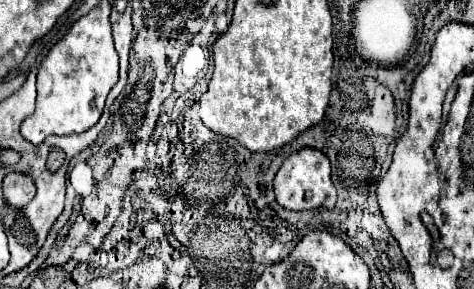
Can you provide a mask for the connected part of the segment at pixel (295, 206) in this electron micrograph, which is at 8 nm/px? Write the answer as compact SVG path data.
M304 147L300 151L292 153L282 163L282 167L278 169L278 173L274 177L274 195L282 207L292 209L292 211L318 209L318 207L332 209L336 203L336 187L332 185L328 157L314 147Z

